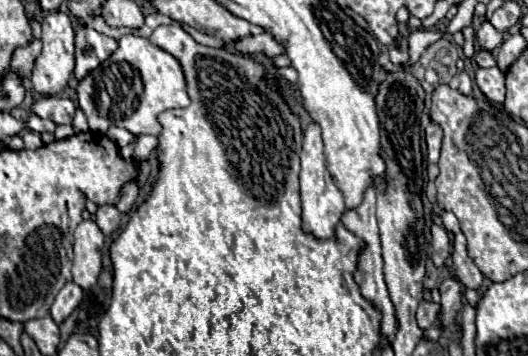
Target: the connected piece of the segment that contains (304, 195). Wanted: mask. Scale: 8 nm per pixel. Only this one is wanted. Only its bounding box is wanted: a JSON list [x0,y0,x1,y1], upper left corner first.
[300,123,344,239]

